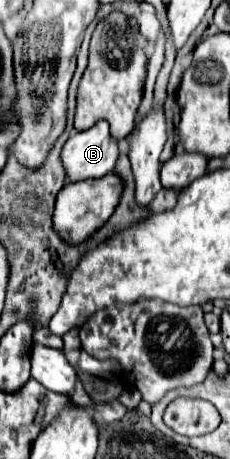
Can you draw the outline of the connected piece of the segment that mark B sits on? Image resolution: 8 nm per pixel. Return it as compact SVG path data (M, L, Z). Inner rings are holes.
M98 121L94 127L78 131L66 141L62 163L70 181L102 177L114 171L118 153L118 141L110 135L110 125Z

